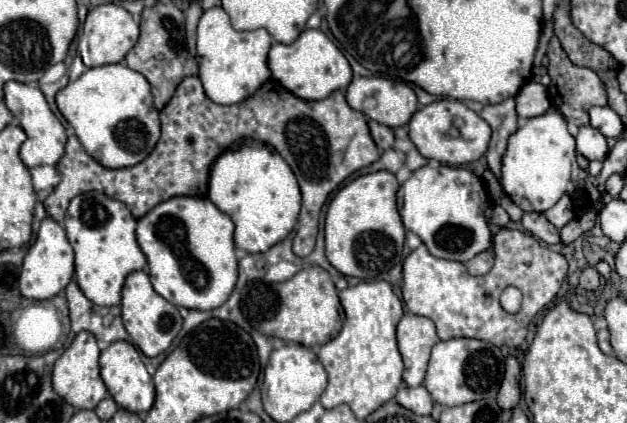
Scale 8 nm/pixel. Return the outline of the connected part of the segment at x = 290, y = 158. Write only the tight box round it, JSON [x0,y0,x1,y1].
[44,77,380,257]

